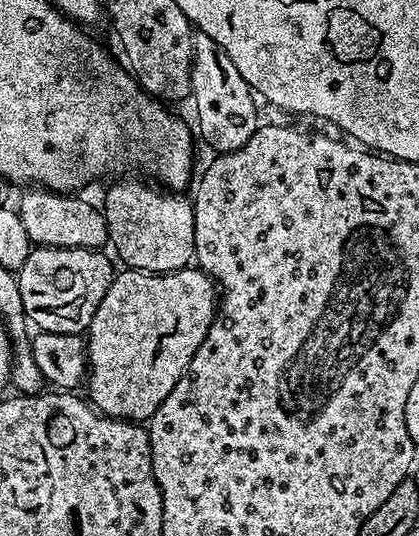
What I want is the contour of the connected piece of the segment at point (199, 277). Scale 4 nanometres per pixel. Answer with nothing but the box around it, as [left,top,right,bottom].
[86,267,218,423]

